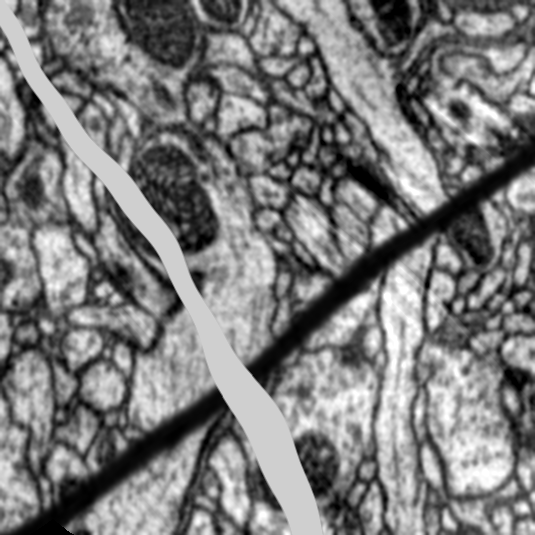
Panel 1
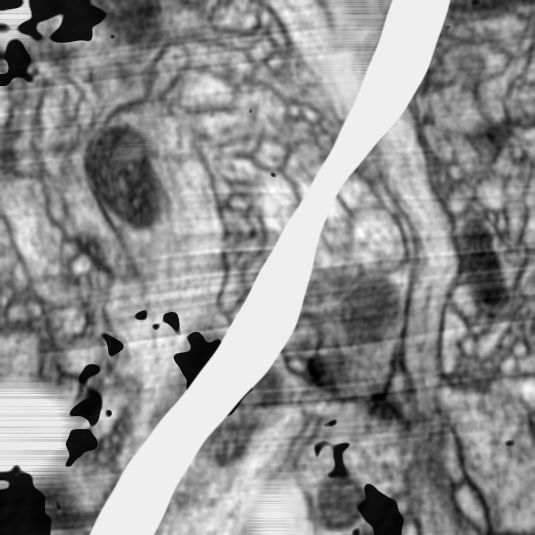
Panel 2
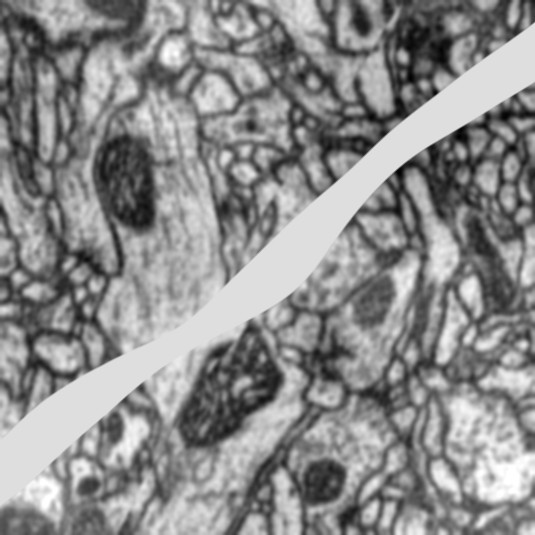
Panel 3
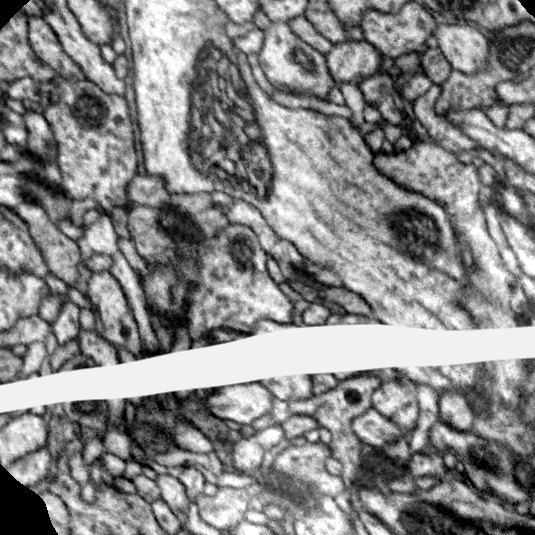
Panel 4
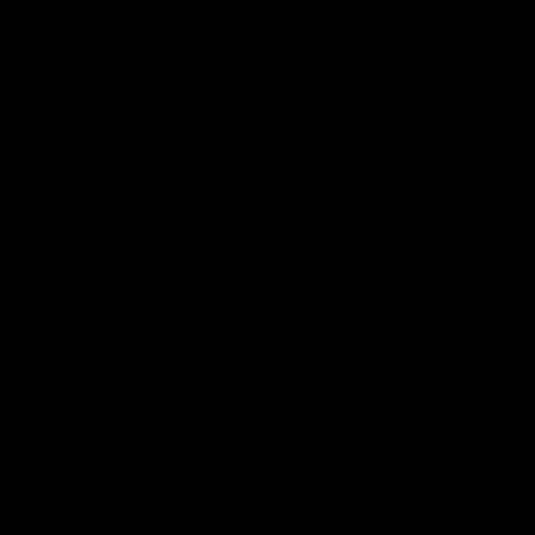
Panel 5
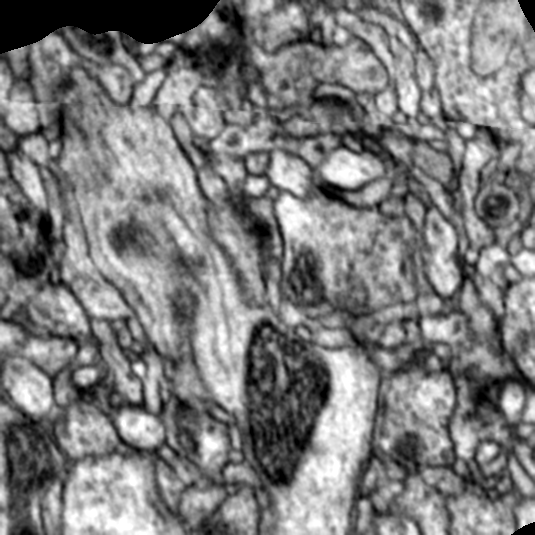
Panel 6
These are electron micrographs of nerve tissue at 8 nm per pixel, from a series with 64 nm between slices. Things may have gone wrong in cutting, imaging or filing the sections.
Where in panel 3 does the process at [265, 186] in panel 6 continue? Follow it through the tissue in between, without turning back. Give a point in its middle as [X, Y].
[245, 173]

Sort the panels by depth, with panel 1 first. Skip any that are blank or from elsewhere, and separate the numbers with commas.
1, 2, 3, 4, 6

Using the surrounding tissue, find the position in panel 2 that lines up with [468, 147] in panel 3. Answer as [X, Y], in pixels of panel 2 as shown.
[474, 159]

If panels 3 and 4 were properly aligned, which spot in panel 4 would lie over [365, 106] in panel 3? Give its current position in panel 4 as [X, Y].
[280, 455]

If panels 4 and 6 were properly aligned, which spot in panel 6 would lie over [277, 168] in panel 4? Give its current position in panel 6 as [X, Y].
[245, 350]

